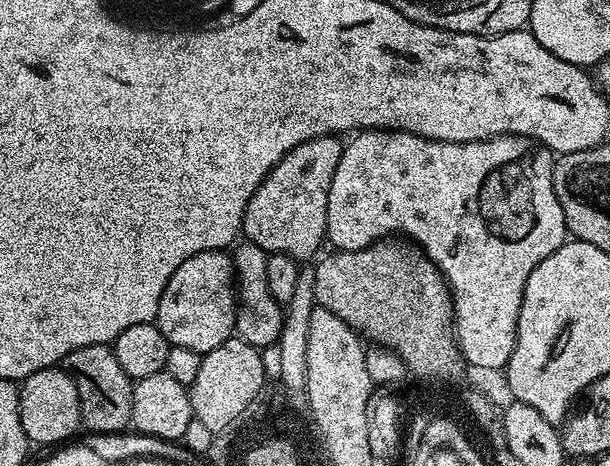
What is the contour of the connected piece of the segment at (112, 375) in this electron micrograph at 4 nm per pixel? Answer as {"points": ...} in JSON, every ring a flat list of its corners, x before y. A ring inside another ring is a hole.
{"points":[[95,344,70,350,70,354,66,354,62,361,62,367,74,382,74,390,78,390,80,422,85,429,88,428,89,433,123,432,131,425,134,381,118,363,115,347]]}

